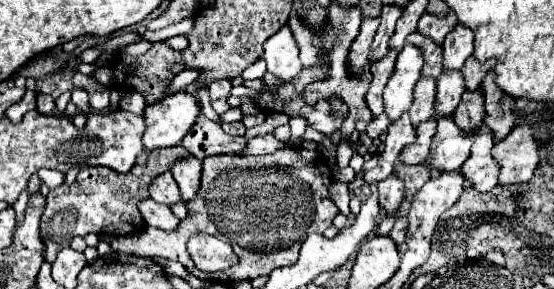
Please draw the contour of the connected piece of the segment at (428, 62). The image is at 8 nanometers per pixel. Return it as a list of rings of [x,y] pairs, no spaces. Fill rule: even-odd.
[[[414,32],[406,38],[408,44],[418,46],[422,50],[424,56],[424,68],[422,68],[422,76],[430,76],[430,78],[438,78],[442,72],[442,46],[438,46],[432,38],[422,36],[420,32]]]

